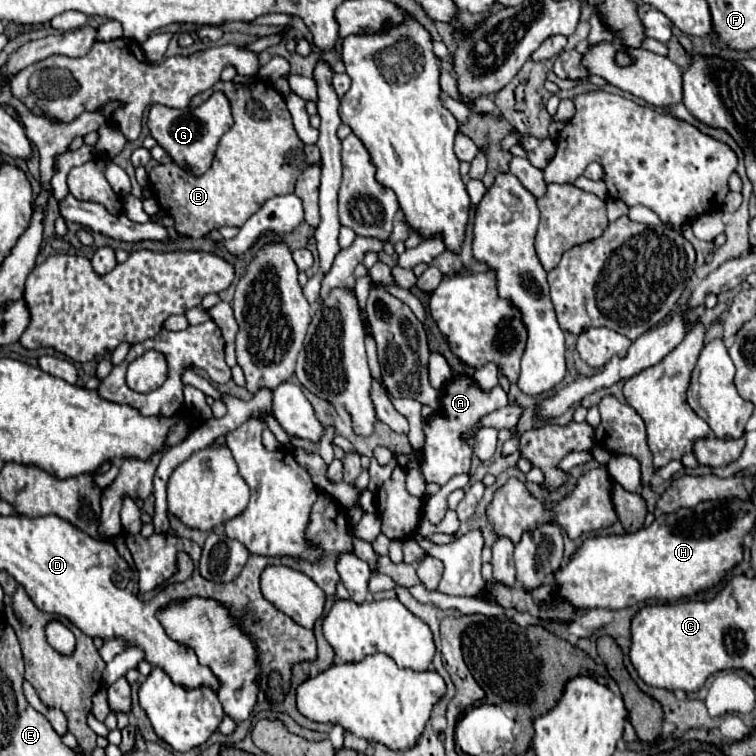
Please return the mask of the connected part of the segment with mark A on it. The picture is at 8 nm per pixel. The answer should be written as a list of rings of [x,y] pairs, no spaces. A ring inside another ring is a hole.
[[[456,374],[452,380],[446,382],[444,388],[440,388],[440,408],[426,420],[424,424],[424,446],[420,450],[422,458],[422,474],[426,482],[446,484],[452,476],[468,472],[474,448],[468,446],[466,434],[474,434],[482,428],[480,416],[486,416],[488,412],[494,412],[498,408],[504,408],[508,404],[508,394],[502,390],[502,386],[496,386],[488,392],[484,392],[470,376]]]

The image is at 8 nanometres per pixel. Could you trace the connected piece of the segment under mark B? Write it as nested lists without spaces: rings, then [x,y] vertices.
[[[218,82],[208,92],[190,100],[190,108],[204,104],[214,92],[224,92],[230,100],[234,124],[220,138],[212,166],[202,176],[192,176],[176,162],[158,162],[148,178],[160,208],[174,218],[176,232],[190,238],[202,238],[222,226],[242,226],[256,208],[268,198],[294,192],[296,178],[308,164],[318,162],[320,154],[314,144],[304,144],[292,126],[286,100],[268,84],[242,88],[232,82]]]

